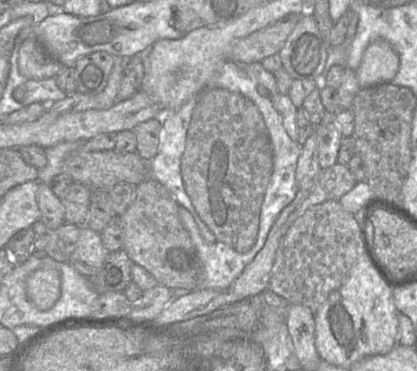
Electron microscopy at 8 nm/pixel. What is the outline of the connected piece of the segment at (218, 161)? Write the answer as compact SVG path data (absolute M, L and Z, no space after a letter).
M205 87L196 95L200 97L181 157L183 184L216 240L238 252L246 252L256 241L261 206L273 173L269 131L257 106L237 92Z

